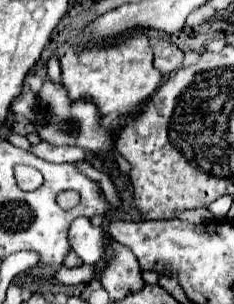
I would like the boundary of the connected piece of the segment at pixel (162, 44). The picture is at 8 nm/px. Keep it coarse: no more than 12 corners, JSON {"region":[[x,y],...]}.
{"region":[[168,39],[154,45],[154,67],[162,75],[184,67],[184,53]]}

